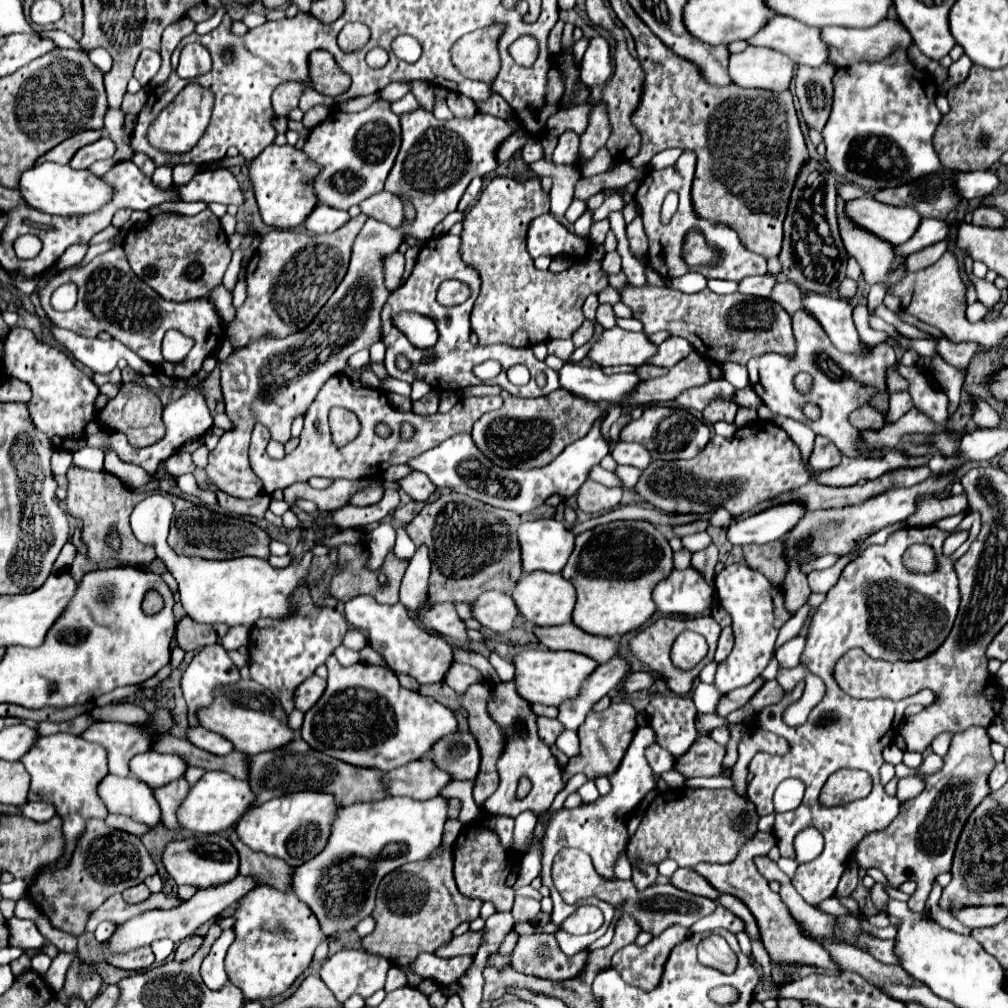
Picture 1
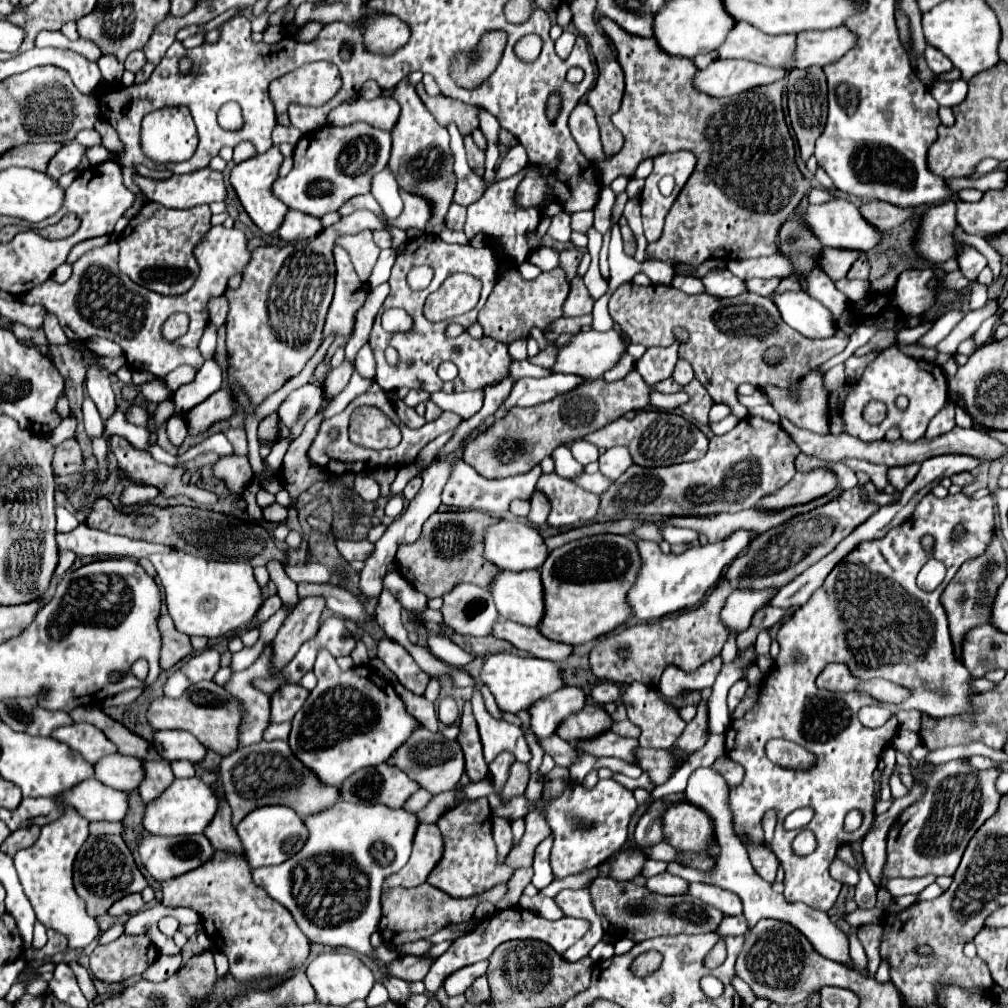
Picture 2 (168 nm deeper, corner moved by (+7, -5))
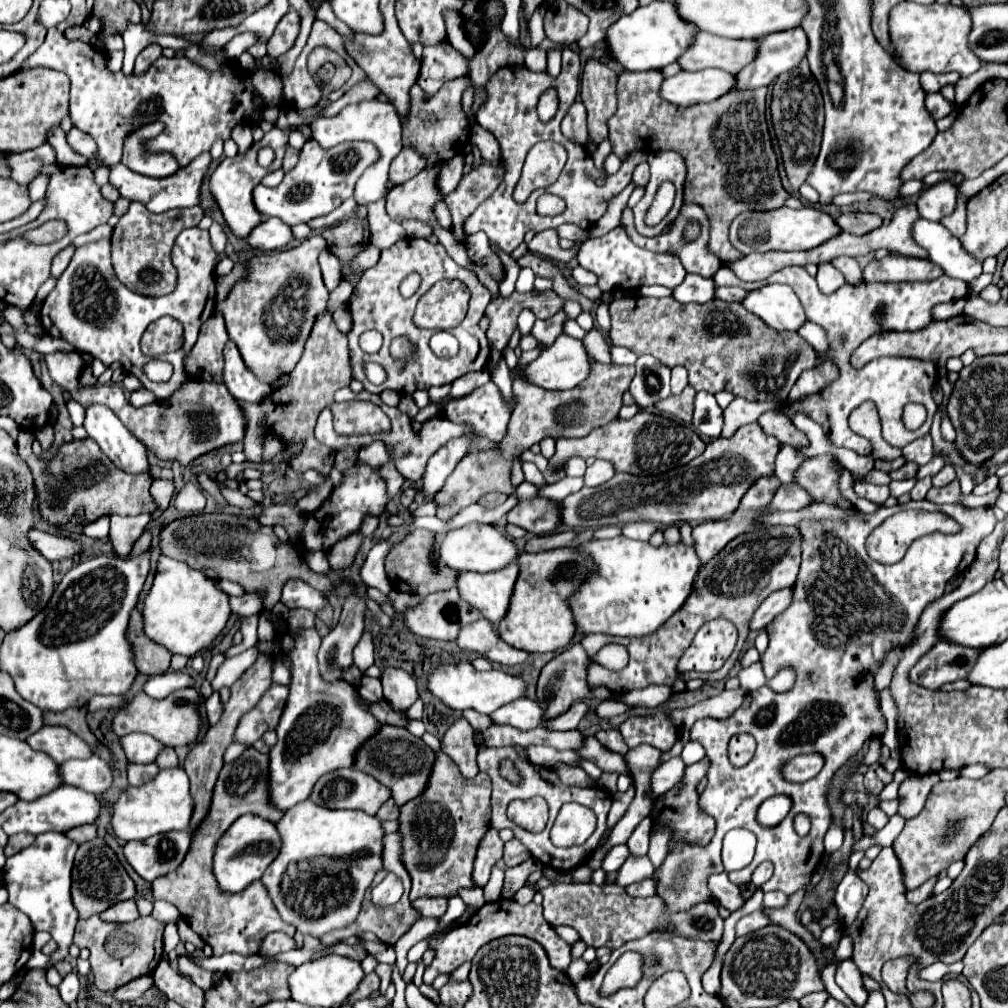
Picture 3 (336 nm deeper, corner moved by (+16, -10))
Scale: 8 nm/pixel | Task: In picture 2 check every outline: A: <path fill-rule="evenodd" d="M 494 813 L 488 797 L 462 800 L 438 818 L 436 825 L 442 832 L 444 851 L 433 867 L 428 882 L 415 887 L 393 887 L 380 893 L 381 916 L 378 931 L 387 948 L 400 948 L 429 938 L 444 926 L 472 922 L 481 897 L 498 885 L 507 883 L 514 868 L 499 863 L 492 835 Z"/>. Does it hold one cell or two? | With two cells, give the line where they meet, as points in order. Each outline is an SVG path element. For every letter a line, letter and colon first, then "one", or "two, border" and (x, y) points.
A: two, border (427, 882), (454, 897), (480, 897)

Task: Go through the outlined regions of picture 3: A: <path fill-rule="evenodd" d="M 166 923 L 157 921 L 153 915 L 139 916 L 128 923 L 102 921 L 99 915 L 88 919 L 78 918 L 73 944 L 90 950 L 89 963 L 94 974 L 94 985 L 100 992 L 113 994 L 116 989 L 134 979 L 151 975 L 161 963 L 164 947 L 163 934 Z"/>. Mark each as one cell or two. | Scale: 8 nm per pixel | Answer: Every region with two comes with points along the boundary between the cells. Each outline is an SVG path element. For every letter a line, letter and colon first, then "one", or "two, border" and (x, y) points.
A: one

